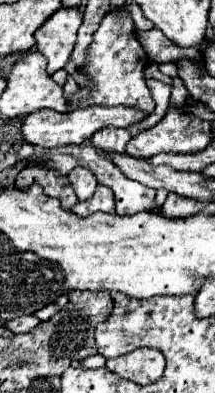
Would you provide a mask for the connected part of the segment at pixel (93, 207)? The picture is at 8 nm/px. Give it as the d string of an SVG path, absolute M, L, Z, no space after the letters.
M98 186L94 196L86 202L80 202L78 208L82 208L80 214L94 214L94 212L108 212L112 214L114 212L114 196L110 192L110 188L106 186Z

